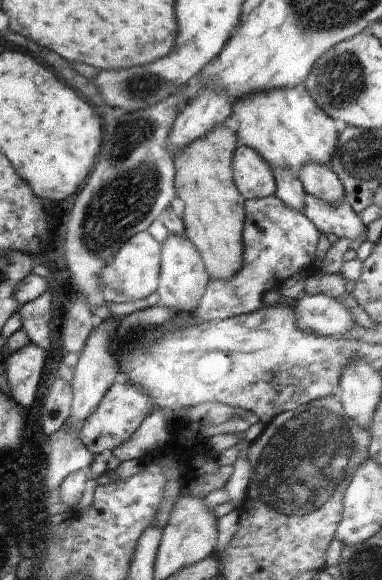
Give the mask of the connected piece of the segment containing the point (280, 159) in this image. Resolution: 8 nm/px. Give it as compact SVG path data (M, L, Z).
M299 84L295 88L279 88L279 90L263 90L263 92L253 92L249 96L239 96L233 102L232 120L237 122L239 128L236 136L239 143L253 148L259 156L263 157L272 168L287 168L293 174L299 174L305 162L318 161L319 164L328 164L335 152L335 144L339 138L337 124L330 116L327 116L317 104L311 94L307 92L304 84Z

